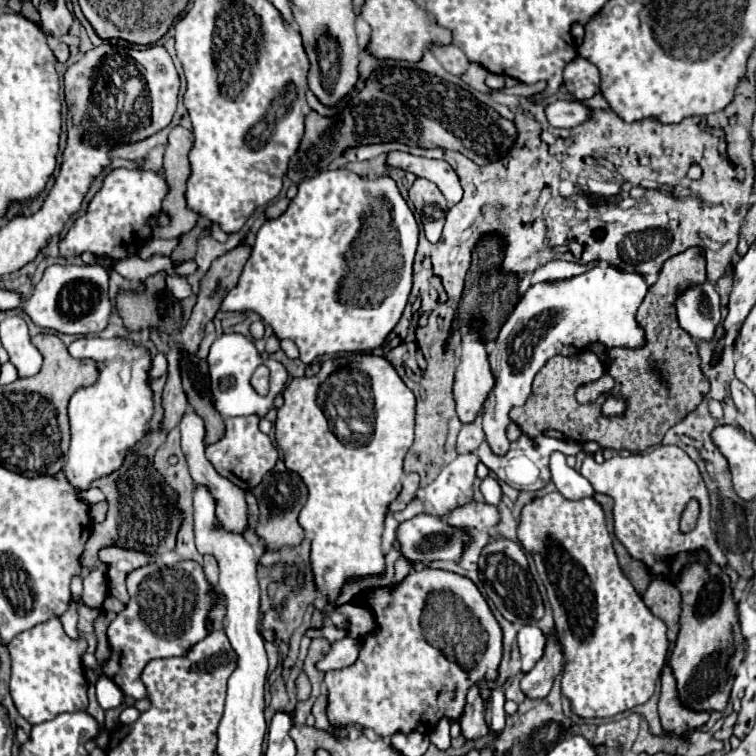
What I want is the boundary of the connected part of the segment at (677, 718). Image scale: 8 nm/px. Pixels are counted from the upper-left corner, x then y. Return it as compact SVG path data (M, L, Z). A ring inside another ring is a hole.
M666 663L666 667L660 671L660 679L662 679L662 695L660 695L658 711L666 731L686 733L688 729L696 729L708 721L710 717L708 711L692 711L680 701L670 663Z

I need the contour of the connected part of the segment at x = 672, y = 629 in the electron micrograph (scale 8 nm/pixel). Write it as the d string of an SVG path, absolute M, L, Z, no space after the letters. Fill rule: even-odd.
M648 587L642 595L648 609L668 625L668 641L674 641L678 635L680 619L680 593L676 587Z

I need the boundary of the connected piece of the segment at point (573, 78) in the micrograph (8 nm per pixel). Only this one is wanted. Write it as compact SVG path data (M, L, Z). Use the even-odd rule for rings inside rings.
M578 55L564 69L564 87L578 101L590 99L600 93L600 73L590 61L584 61Z

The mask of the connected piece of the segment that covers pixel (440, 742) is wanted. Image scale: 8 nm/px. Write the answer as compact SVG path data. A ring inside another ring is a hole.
M440 721L438 727L430 733L430 741L432 745L436 745L440 751L450 749L450 721Z

